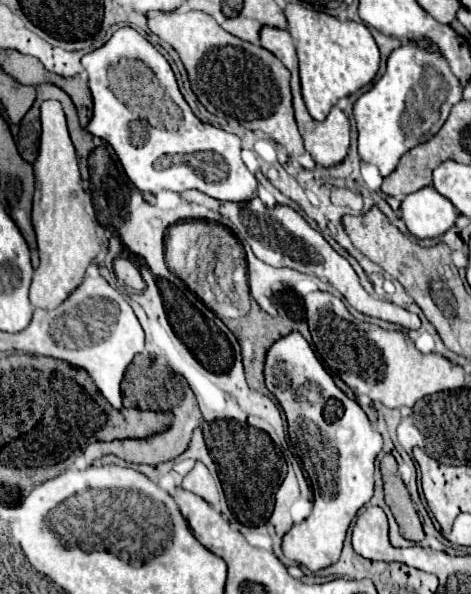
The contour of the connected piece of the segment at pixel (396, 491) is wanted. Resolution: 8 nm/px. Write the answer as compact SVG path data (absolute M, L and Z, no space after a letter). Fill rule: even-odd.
M386 454L382 458L380 470L382 470L382 480L384 480L384 500L400 526L400 534L410 542L422 542L424 530L422 530L418 512L410 500L408 488L398 476L398 464L392 454Z

